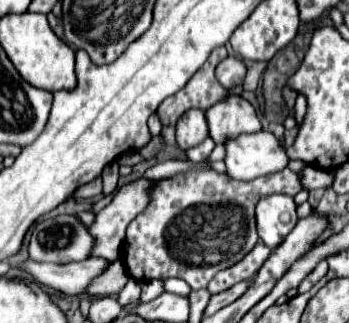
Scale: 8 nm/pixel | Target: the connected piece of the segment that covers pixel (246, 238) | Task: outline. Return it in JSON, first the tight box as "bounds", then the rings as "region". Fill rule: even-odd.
{"bounds":[121,168,299,290],"region":[[[211,168],[187,170],[163,178],[151,186],[149,206],[127,226],[121,252],[127,274],[137,282],[177,276],[183,278],[191,290],[201,290],[217,272],[243,260],[257,244],[257,200],[275,192],[295,196],[299,190],[299,178],[289,168],[265,178],[255,178],[253,182],[237,182]]]}

